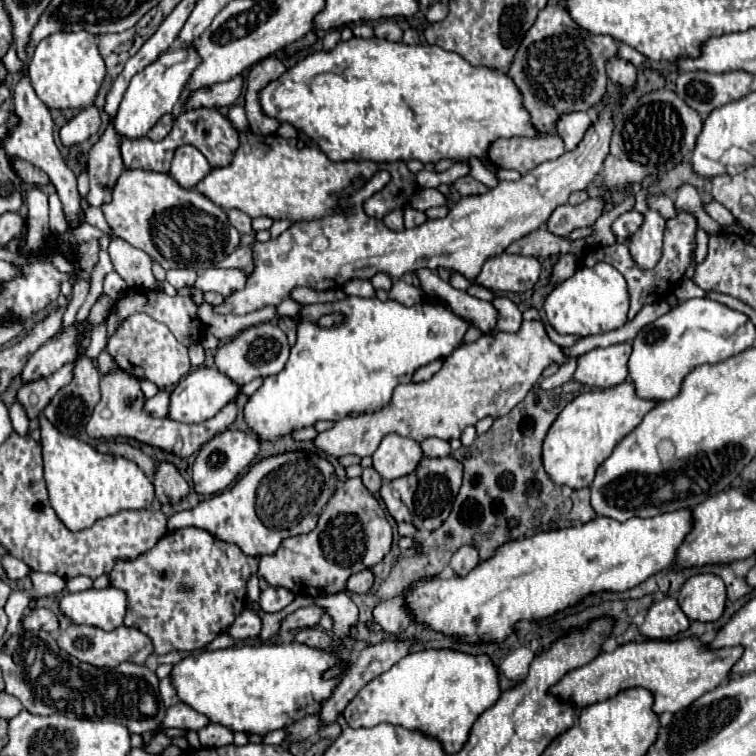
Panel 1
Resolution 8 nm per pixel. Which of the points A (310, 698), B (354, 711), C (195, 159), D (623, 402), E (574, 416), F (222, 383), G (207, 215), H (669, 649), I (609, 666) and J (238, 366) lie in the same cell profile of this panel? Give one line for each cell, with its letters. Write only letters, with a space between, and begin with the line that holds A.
A
B
C
D E
F
G
H I
J

